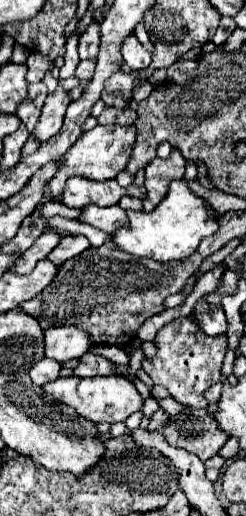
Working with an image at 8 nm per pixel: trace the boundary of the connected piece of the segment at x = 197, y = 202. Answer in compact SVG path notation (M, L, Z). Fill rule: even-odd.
M186 180L172 182L166 198L152 212L128 212L130 228L120 228L114 232L114 244L134 256L152 258L158 262L184 260L188 258L200 244L202 238L212 236L218 230L218 218L210 212L206 202L196 196Z

